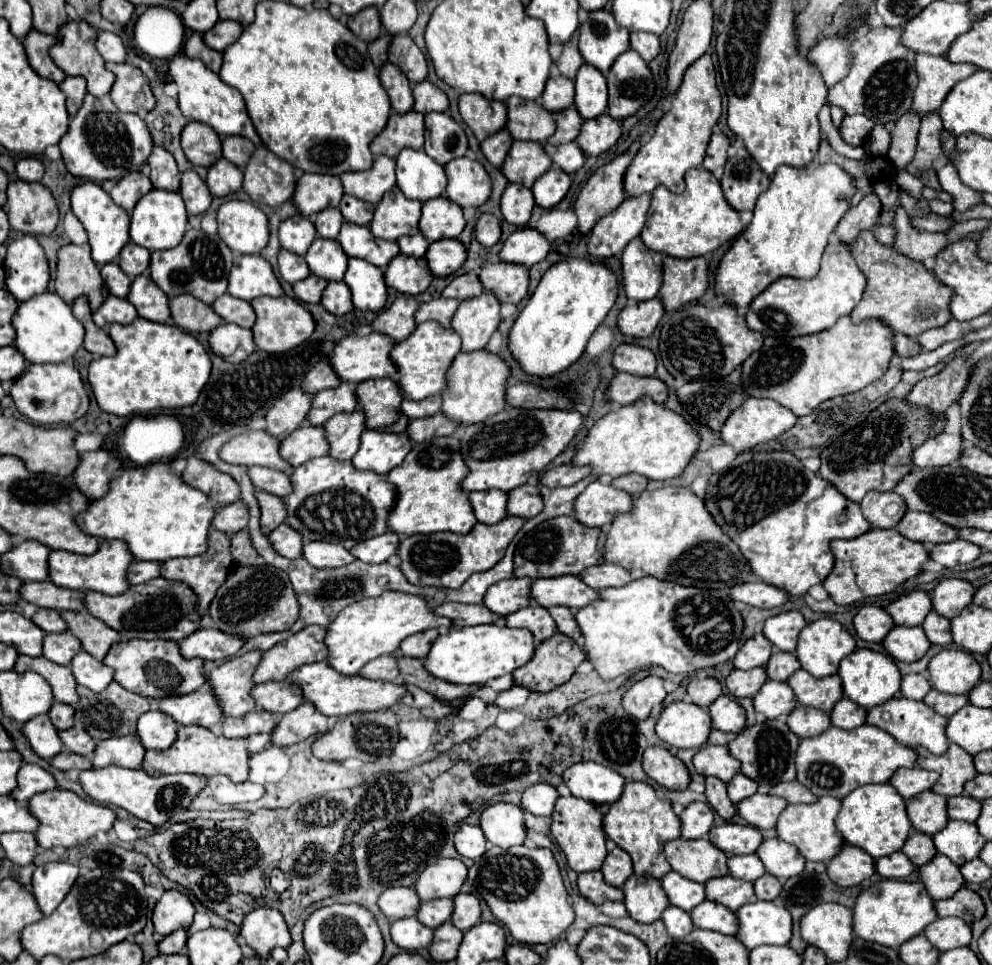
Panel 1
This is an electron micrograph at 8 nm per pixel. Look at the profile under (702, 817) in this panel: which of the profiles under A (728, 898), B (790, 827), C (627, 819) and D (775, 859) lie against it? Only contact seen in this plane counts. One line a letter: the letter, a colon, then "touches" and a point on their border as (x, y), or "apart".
A: apart
B: apart
C: touches (680, 825)
D: apart

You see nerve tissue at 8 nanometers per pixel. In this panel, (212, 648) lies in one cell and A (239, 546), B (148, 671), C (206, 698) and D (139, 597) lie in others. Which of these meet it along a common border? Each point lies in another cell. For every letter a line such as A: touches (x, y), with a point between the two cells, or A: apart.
A: touches (227, 632)
B: touches (190, 657)
C: apart
D: touches (191, 633)

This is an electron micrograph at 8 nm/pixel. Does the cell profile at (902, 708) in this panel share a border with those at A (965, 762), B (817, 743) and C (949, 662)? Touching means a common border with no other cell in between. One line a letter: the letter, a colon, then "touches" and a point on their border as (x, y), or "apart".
A: touches (931, 752)
B: touches (890, 734)
C: apart

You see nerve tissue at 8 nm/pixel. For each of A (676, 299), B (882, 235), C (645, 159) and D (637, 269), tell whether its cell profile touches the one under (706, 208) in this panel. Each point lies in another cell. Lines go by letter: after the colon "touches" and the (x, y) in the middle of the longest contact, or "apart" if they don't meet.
A: touches (685, 258)
B: apart
C: touches (684, 182)
D: touches (648, 247)

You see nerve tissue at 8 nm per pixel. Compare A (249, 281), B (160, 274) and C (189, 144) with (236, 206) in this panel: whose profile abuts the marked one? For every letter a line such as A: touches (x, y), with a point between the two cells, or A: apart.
A: touches (246, 254)
B: touches (225, 244)
C: apart

